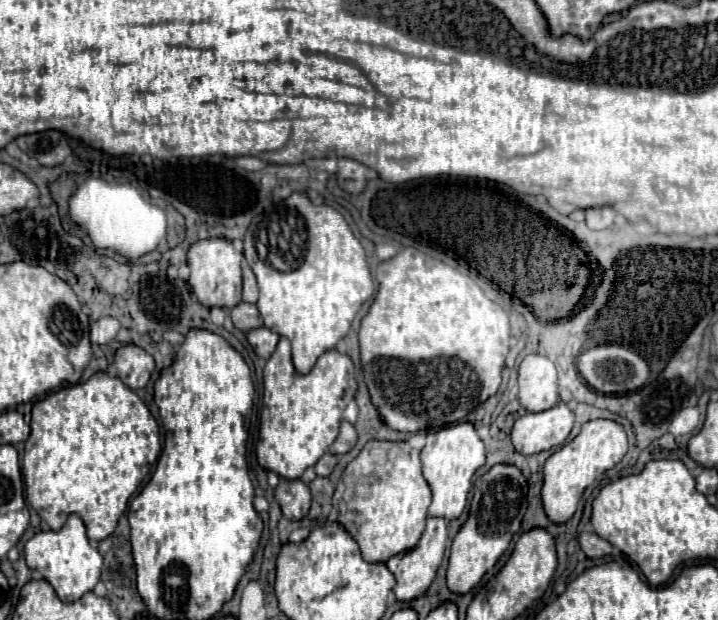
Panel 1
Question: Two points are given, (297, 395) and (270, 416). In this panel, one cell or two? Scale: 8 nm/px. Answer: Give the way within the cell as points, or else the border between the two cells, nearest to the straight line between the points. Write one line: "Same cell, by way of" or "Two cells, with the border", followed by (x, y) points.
Same cell, by way of (284, 395), (283, 409)

